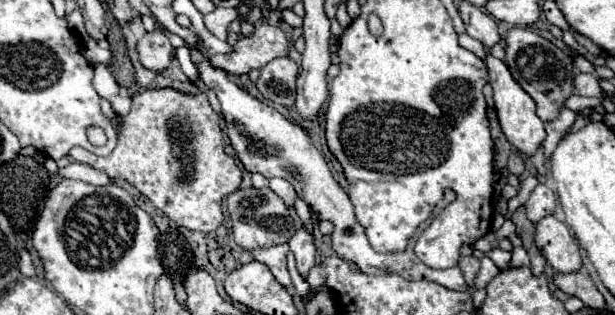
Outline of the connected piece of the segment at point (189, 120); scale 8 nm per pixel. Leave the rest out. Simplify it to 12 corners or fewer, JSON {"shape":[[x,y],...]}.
{"shape":[[143,90],[109,156],[179,226],[211,232],[243,168],[207,94]]}

